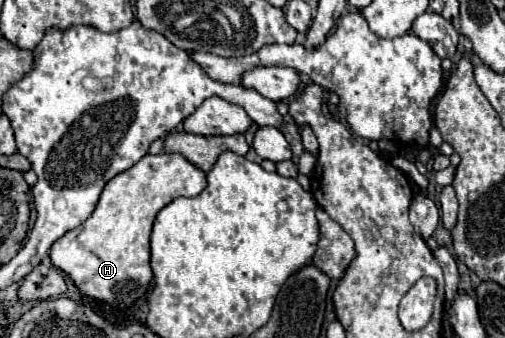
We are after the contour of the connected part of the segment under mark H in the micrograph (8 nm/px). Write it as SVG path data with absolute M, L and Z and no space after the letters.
M146 154L136 162L132 168L114 176L102 190L100 202L92 216L80 224L78 228L66 232L60 240L56 240L50 248L50 262L70 276L74 286L80 290L82 296L106 302L110 306L120 306L114 310L126 310L136 300L146 296L150 282L152 282L152 268L150 268L150 232L156 214L180 196L196 196L206 188L206 174L190 164L182 154Z

